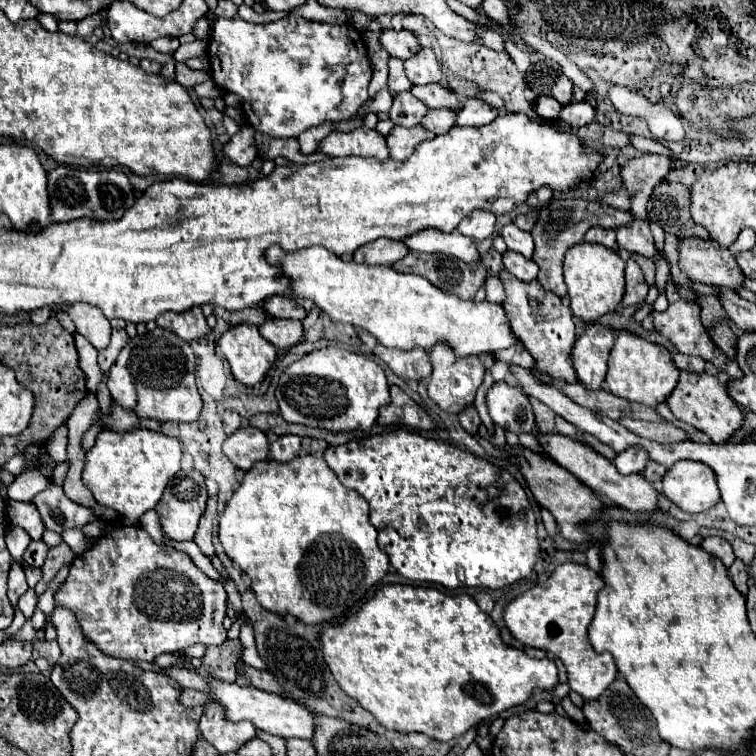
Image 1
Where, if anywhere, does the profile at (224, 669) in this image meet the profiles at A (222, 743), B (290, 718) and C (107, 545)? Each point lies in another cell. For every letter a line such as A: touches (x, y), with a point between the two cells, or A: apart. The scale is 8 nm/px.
A: apart
B: touches (223, 680)
C: touches (217, 645)

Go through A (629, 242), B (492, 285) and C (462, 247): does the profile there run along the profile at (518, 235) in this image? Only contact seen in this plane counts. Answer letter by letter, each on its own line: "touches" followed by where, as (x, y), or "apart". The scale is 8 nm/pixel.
A: apart
B: apart
C: apart

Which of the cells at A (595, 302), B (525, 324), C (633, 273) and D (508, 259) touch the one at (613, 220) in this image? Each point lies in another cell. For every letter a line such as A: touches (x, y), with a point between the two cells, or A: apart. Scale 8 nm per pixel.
A: touches (562, 266)
B: touches (547, 290)
C: apart
D: touches (537, 266)

